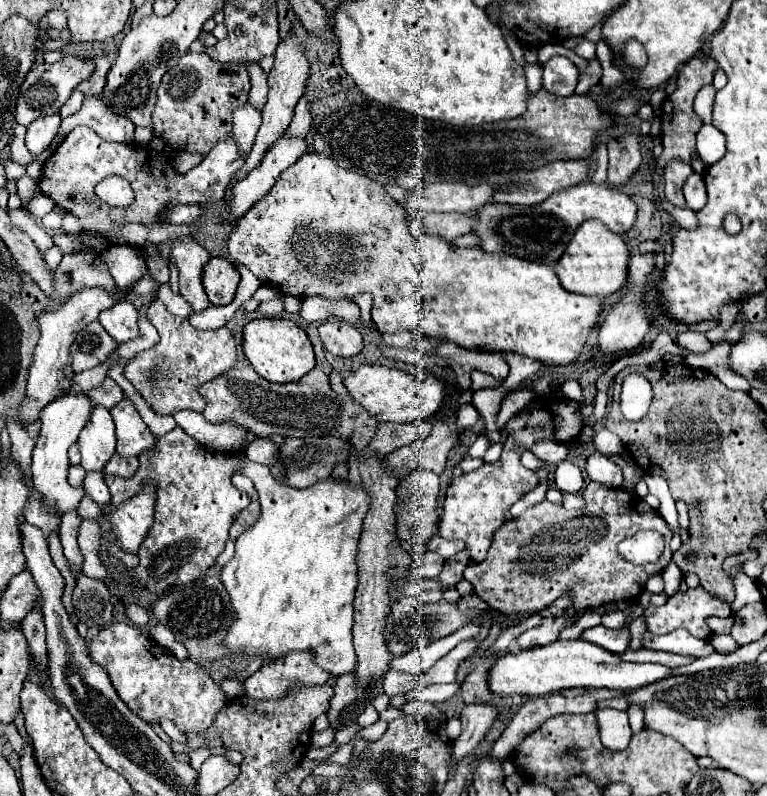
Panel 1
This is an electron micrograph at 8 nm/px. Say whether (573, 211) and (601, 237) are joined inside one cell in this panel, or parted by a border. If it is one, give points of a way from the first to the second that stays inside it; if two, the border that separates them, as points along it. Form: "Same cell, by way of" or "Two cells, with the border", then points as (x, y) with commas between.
Two cells, with the border (554, 268), (557, 261), (566, 251), (567, 245), (571, 242), (575, 231), (585, 221), (599, 220), (613, 233), (625, 235)

